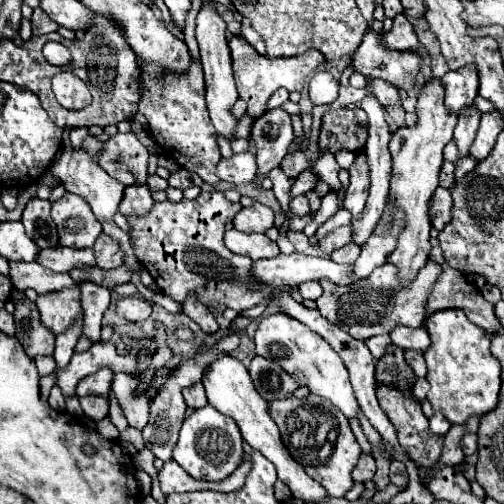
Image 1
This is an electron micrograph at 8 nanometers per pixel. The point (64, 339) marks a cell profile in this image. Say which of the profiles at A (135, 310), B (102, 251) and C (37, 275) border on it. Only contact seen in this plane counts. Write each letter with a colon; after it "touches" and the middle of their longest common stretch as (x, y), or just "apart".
A: apart
B: apart
C: apart

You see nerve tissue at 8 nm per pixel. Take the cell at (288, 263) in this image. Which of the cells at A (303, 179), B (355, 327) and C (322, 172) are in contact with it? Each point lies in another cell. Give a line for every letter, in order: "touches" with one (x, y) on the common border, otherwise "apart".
A: apart
B: touches (337, 284)
C: apart

